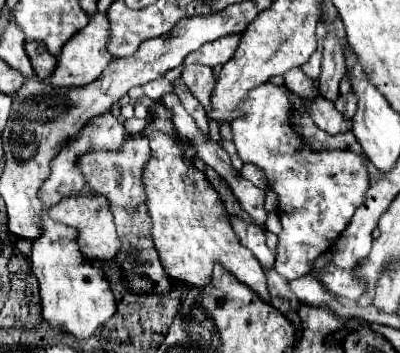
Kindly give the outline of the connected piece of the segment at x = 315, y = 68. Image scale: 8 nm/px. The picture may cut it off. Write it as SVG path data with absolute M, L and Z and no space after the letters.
M321 47L311 55L311 59L309 59L307 63L301 65L301 71L303 71L309 79L313 79L313 81L319 79L319 73L321 73Z

